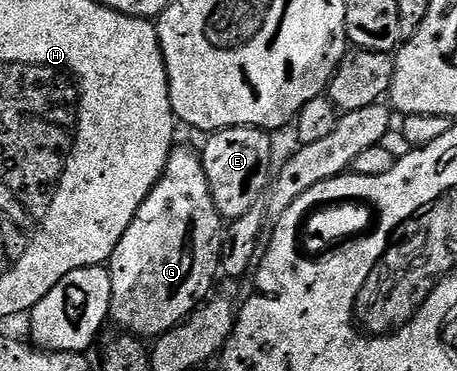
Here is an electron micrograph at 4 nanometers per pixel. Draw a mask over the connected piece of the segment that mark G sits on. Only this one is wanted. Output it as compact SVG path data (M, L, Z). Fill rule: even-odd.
M173 147L154 190L150 190L146 202L142 202L138 214L134 214L134 222L130 222L126 234L122 234L122 242L118 242L106 265L112 283L111 323L116 323L117 329L137 338L163 336L177 324L184 323L209 299L208 291L220 272L222 217L214 206L200 152L180 147Z

